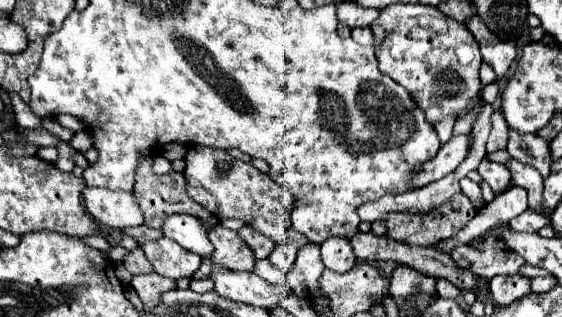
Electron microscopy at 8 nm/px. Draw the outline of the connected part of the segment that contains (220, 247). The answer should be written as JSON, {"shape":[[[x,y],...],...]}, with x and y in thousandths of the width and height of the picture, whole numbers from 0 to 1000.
{"shape":[[[386,710],[372,729],[372,760],[379,767],[379,830],[411,855],[450,855],[450,792],[422,748],[418,729]]]}

